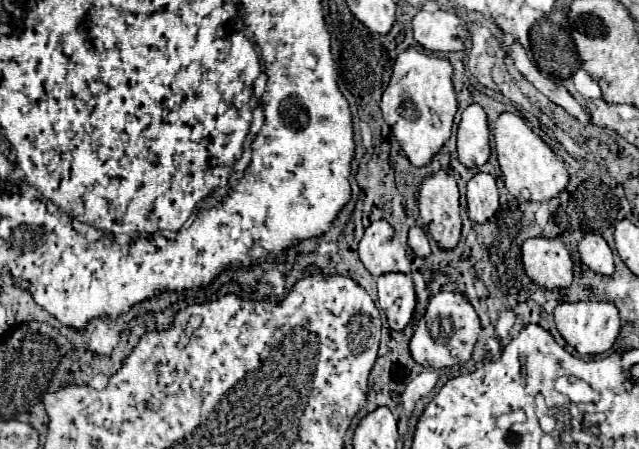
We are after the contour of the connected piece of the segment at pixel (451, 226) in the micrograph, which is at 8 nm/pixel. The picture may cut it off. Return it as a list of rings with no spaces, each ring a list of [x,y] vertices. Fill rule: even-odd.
[[[444,170],[430,176],[418,196],[420,218],[442,250],[454,250],[460,242],[462,222],[456,180]]]

